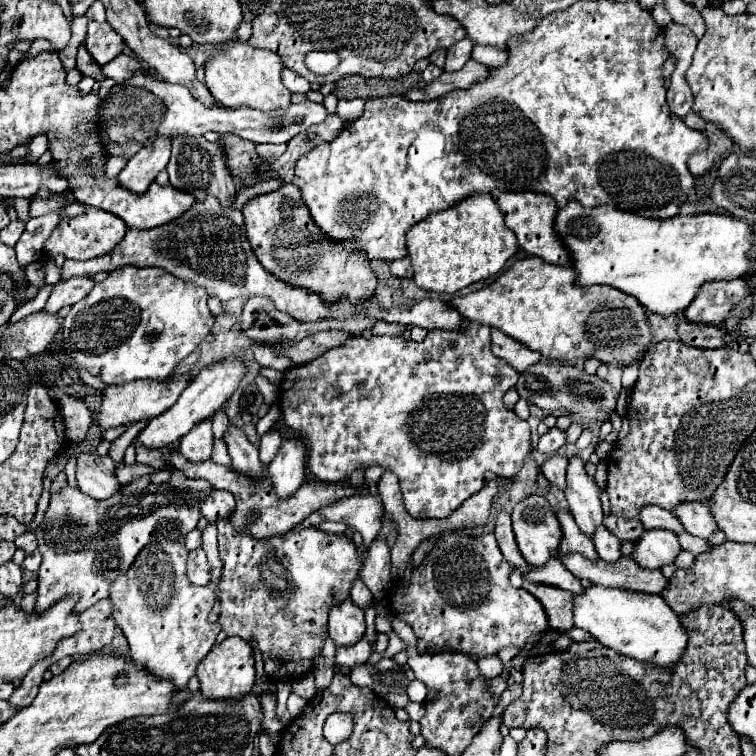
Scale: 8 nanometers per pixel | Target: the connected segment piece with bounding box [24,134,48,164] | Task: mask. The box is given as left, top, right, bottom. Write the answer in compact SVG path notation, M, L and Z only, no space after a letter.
M44 134L36 136L36 138L30 142L30 148L28 148L28 154L26 154L24 162L26 162L26 164L34 164L34 162L38 162L38 158L46 152L46 144L48 144L48 140L44 138Z

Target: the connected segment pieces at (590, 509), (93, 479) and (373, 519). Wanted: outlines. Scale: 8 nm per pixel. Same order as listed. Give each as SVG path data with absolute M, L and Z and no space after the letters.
M572 456L568 462L564 492L570 504L570 512L576 518L576 524L586 536L592 536L596 526L602 524L604 514L600 506L600 488L596 480L586 474L580 456Z
M88 452L80 454L76 464L76 480L78 480L78 488L84 494L94 496L98 500L108 498L118 490L114 462L108 454L106 456L88 454Z
M364 494L364 496L338 500L330 506L320 508L320 512L324 520L346 522L348 526L356 528L362 534L366 544L372 544L384 520L384 504L378 494Z

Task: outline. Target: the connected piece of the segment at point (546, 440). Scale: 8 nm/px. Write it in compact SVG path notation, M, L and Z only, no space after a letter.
M550 428L538 442L538 452L540 454L546 454L546 456L552 456L560 450L560 446L566 444L566 432L560 430L560 428Z

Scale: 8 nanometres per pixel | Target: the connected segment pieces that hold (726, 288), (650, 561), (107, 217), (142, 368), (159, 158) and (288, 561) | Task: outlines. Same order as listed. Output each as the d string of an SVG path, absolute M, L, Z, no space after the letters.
M712 280L712 284L704 284L700 292L696 294L696 300L686 308L684 316L690 322L704 322L720 326L730 310L742 302L744 296L748 296L752 288L748 286L748 280Z
M644 530L644 536L634 542L632 560L648 570L662 568L664 564L672 564L676 554L680 552L680 544L674 532L668 530Z
M86 208L84 214L74 216L74 218L62 218L58 222L50 238L44 242L44 256L54 258L58 254L64 254L66 258L72 258L72 260L98 258L110 252L122 240L124 232L126 232L126 224L118 216L112 216L110 212L98 210L98 208Z
M122 266L122 268L114 270L114 272L110 272L108 278L102 280L102 282L98 282L98 284L94 286L94 290L92 290L84 300L80 300L80 302L76 302L76 304L72 306L72 310L70 310L68 316L64 318L64 326L62 326L62 342L64 342L66 350L72 354L72 358L74 358L80 366L84 366L90 374L100 376L100 378L104 380L104 384L126 384L126 382L144 380L144 378L166 380L166 378L172 374L172 370L176 368L176 364L178 364L180 360L184 360L184 358L186 358L186 356L188 356L188 354L190 354L190 352L192 352L192 350L208 336L208 332L210 332L212 324L214 324L214 316L212 316L210 310L208 310L206 298L208 298L208 294L204 292L204 288L200 288L200 286L196 286L196 284L188 284L188 282L184 282L184 280L180 280L180 278L176 278L176 276L172 276L170 272L166 272L166 270L162 270L162 268Z
M156 140L148 148L140 148L132 160L128 160L126 168L118 174L120 184L136 194L148 190L150 182L156 180L158 172L166 168L170 160L170 140Z
M218 524L218 544L220 544L220 558L224 562L222 580L218 584L220 590L218 622L222 624L222 630L228 636L240 636L248 642L252 638L262 652L264 670L272 680L278 680L278 676L280 680L296 678L304 674L304 670L306 672L312 670L314 658L326 640L322 628L326 628L330 606L332 602L338 602L350 594L350 586L362 566L354 542L350 542L348 536L326 534L316 526L304 528L298 524L296 528L292 528L282 536L256 540L246 532L238 532L230 524Z

